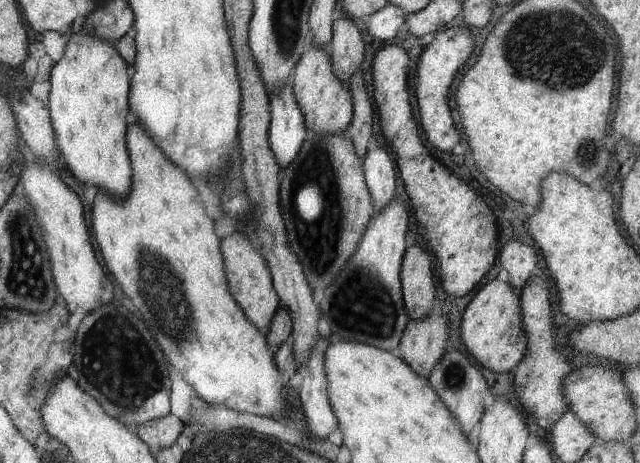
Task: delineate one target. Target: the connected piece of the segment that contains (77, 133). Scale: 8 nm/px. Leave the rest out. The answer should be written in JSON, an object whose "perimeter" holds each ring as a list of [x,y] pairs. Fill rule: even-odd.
{"perimeter":[[[88,31],[74,33],[65,45],[63,58],[50,72],[51,90],[48,110],[54,136],[65,166],[72,170],[80,182],[90,182],[98,189],[106,188],[110,194],[124,198],[131,187],[132,167],[126,144],[130,83],[128,64],[115,47],[115,43],[98,38]]]}

